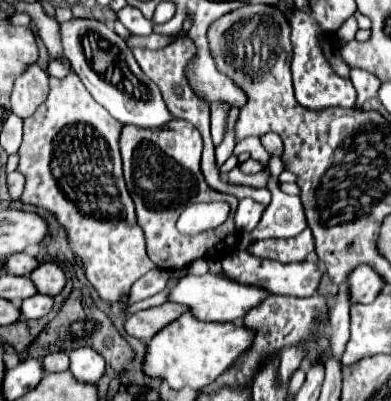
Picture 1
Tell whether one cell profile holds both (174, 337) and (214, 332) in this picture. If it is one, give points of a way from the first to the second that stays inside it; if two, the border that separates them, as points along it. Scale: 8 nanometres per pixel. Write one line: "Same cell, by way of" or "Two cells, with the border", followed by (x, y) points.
Same cell, by way of (195, 346)

